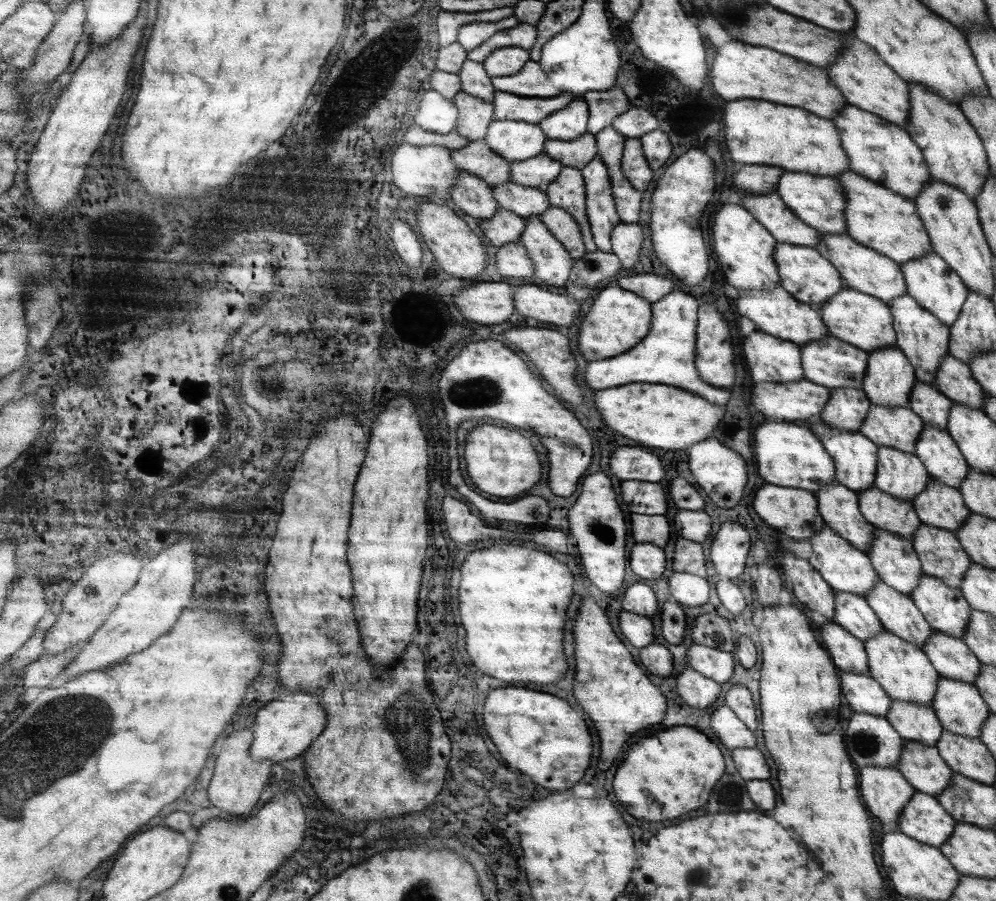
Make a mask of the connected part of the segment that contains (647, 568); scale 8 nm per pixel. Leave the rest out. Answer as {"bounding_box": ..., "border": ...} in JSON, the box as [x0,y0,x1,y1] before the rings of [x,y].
{"bounding_box":[629,543,665,578],"border":[[[635,543],[629,553],[629,566],[633,574],[639,578],[658,578],[665,570],[663,549],[653,544]]]}

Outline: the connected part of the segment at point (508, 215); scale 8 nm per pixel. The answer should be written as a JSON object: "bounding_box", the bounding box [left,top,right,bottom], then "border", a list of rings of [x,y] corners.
{"bounding_box":[479,208,526,246],"border":[[[497,208],[493,217],[485,220],[479,219],[481,234],[493,246],[503,246],[517,242],[524,231],[526,220],[507,210]]]}

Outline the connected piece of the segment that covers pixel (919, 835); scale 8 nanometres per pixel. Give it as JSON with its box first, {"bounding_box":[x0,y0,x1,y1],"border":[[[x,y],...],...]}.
{"bounding_box":[898,792,956,849],"border":[[[915,792],[899,815],[898,831],[939,849],[952,835],[956,823],[936,797]]]}

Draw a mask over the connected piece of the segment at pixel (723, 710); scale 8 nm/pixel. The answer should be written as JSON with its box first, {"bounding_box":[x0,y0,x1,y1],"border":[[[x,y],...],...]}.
{"bounding_box":[711,705,755,750],"border":[[[722,705],[711,716],[711,730],[719,736],[721,744],[729,750],[733,748],[755,748],[755,736],[736,713]]]}

